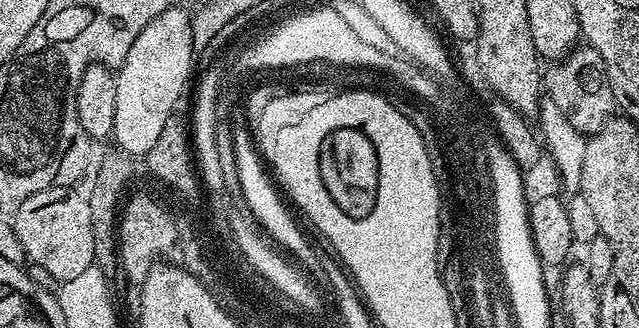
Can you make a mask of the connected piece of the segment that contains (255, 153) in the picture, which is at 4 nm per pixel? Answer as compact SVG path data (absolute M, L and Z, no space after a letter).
M239 104L231 106L227 114L232 124L236 127L235 131L232 132L232 136L236 136L233 146L234 166L239 172L239 182L243 186L243 194L249 211L252 213L252 218L306 273L320 273L321 266L318 260L318 253L316 251L313 252L312 246L305 241L304 234L297 229L296 222L289 217L289 212L285 209L286 201L283 199L282 193L275 187L274 181L263 163L262 155L254 143L252 132L246 128L245 113L246 109Z

